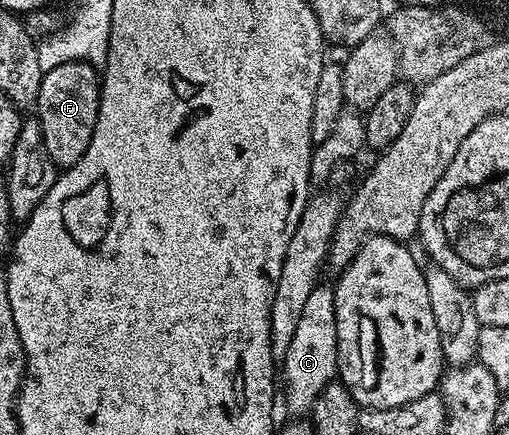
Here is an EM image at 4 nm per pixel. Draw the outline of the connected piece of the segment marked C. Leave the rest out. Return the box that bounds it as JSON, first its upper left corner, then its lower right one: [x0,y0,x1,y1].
[282,284,338,416]

